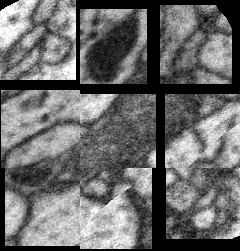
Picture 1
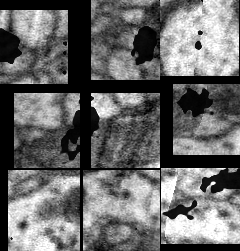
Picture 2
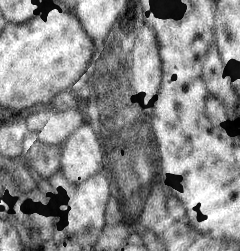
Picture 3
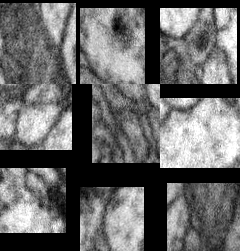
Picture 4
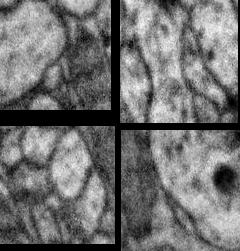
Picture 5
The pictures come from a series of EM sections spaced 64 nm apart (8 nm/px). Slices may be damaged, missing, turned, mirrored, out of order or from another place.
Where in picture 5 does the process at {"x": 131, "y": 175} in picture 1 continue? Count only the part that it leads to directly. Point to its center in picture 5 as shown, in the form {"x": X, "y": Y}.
{"x": 41, "y": 141}

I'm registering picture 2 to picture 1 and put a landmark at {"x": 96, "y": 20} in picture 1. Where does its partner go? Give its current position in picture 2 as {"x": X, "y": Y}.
{"x": 57, "y": 240}

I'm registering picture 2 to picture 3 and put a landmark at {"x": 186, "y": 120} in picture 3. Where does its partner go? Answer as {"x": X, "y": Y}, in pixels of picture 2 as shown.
{"x": 110, "y": 201}

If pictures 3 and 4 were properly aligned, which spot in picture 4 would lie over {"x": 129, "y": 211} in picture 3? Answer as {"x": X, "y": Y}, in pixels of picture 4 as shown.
{"x": 211, "y": 236}

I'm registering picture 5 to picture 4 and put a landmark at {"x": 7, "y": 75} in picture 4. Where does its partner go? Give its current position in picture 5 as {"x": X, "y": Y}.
{"x": 91, "y": 150}

